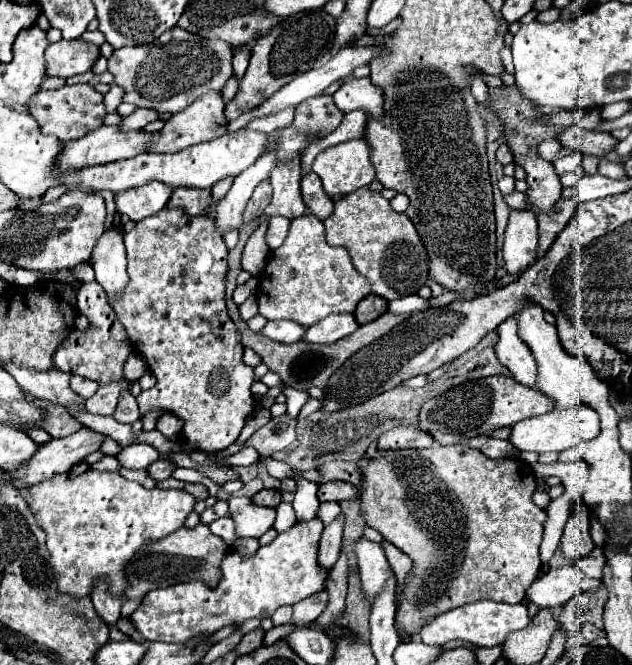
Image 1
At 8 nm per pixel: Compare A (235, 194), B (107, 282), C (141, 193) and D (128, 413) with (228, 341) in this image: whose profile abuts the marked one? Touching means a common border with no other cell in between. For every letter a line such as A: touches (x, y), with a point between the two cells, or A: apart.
A: touches (214, 225)
B: touches (126, 268)
C: touches (152, 214)
D: touches (138, 406)

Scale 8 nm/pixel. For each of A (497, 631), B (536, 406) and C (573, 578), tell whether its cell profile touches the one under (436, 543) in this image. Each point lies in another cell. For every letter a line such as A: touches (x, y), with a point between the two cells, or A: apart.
A: touches (466, 604)
B: touches (448, 445)
C: touches (529, 586)

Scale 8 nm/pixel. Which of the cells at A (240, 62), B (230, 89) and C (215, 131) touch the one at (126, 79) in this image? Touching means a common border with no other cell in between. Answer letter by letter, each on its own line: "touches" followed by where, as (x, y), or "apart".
A: touches (231, 62)
B: touches (225, 82)
C: touches (197, 98)

